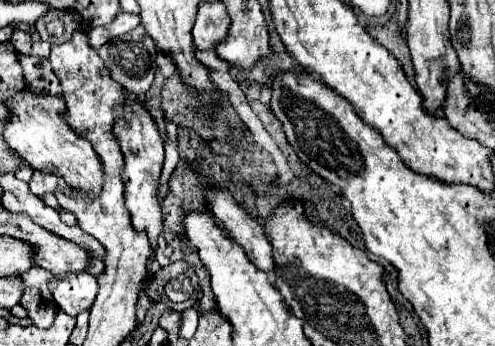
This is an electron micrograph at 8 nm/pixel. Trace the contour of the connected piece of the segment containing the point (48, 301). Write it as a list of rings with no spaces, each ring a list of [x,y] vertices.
[[[33,265],[29,273],[23,273],[21,279],[25,281],[25,293],[21,297],[21,307],[27,309],[29,319],[37,327],[49,327],[53,323],[53,315],[57,309],[57,303],[53,301],[53,295],[47,287],[47,283],[53,279],[53,273]]]

